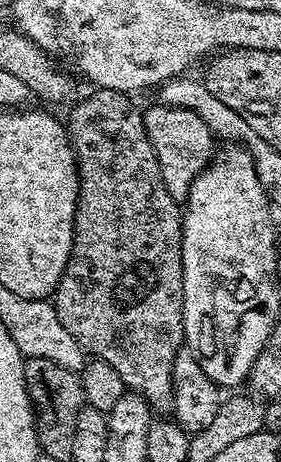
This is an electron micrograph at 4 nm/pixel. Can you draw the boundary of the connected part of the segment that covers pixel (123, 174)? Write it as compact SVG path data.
M95 88L84 100L78 100L74 101L71 117L66 117L65 127L75 149L79 201L69 262L53 293L55 313L88 357L104 360L121 374L124 389L144 396L152 409L167 410L173 402L171 371L175 353L185 344L181 204L165 190L153 146L145 134L143 112L131 101L134 99L125 92Z

